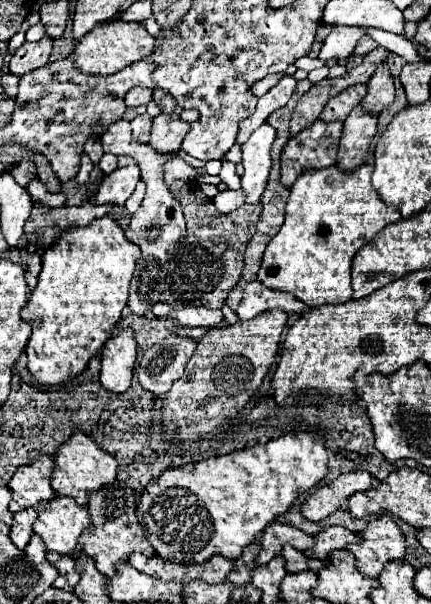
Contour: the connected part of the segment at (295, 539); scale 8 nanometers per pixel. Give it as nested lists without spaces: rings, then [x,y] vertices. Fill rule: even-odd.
[[[274,521],[262,531],[262,549],[256,555],[256,563],[266,565],[266,561],[276,557],[280,553],[282,545],[286,545],[286,543],[298,551],[306,551],[314,545],[314,539],[296,527]]]

